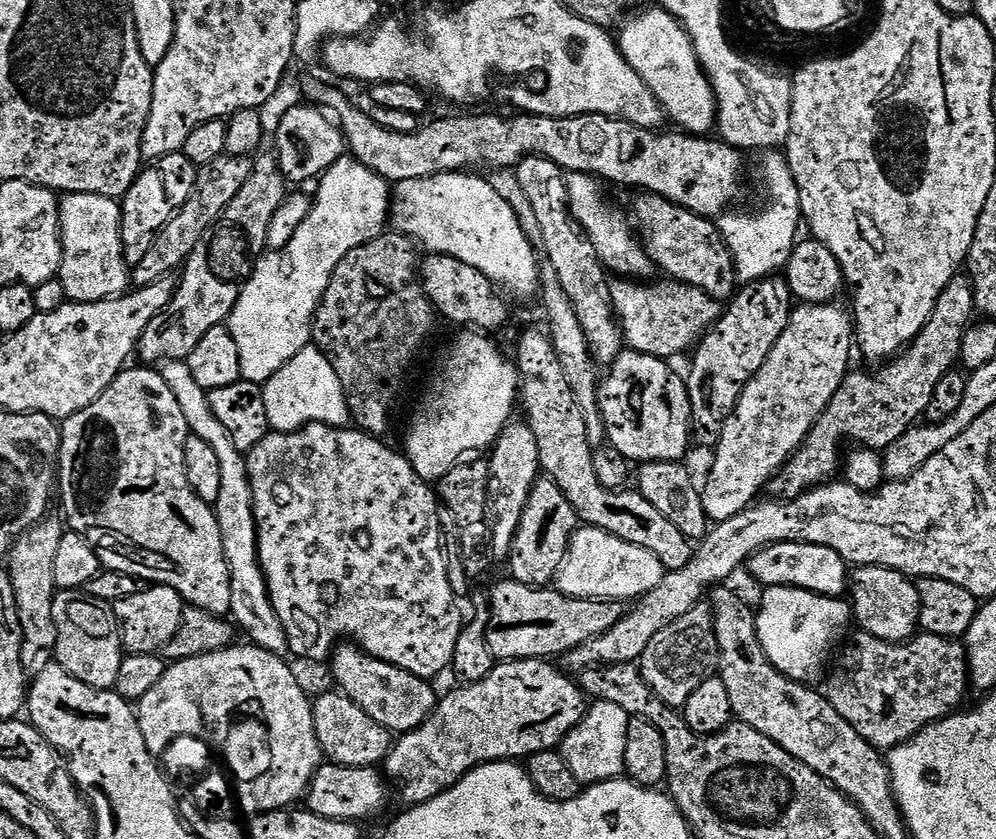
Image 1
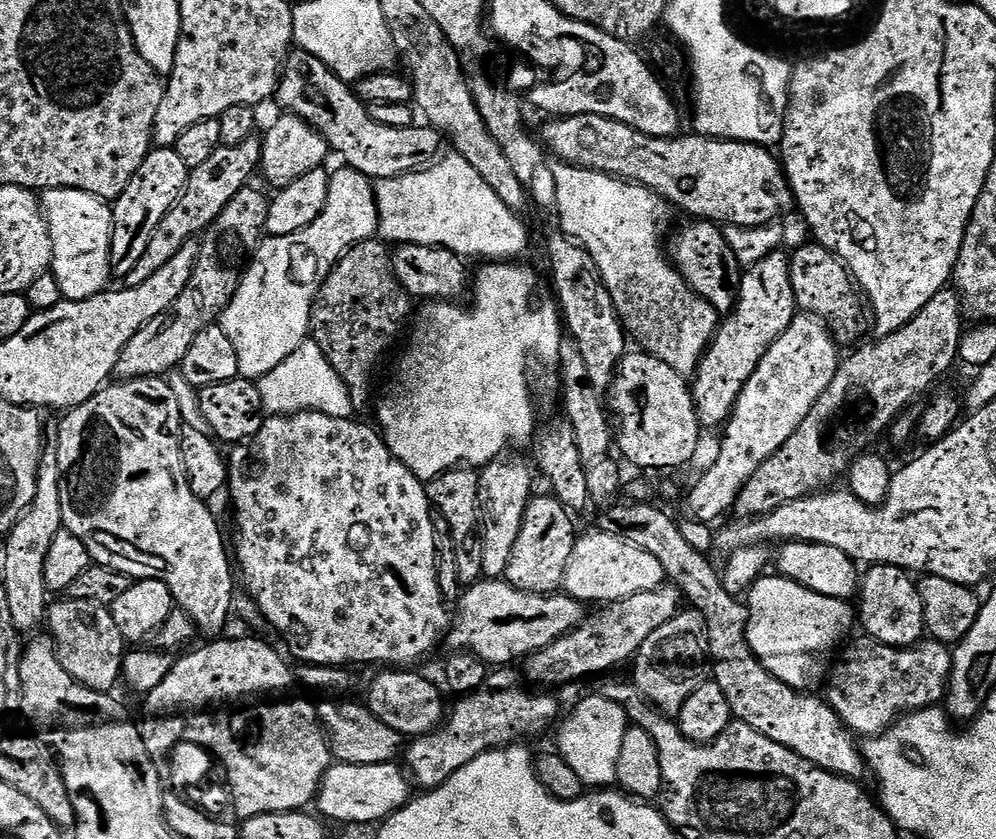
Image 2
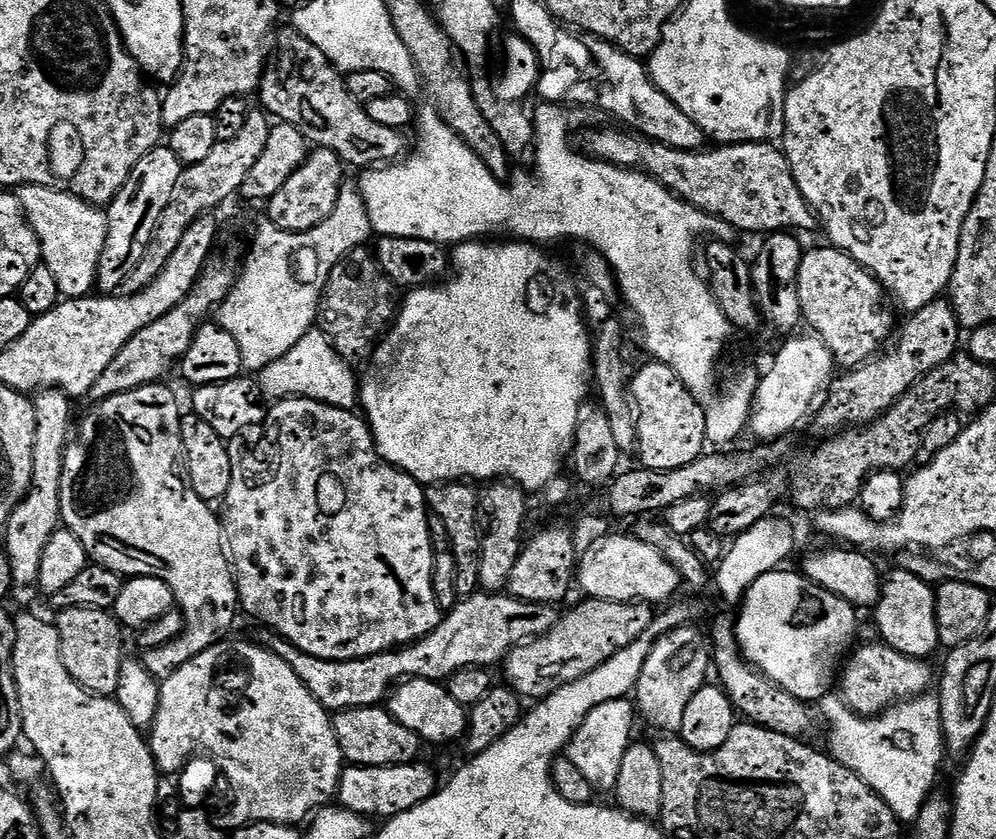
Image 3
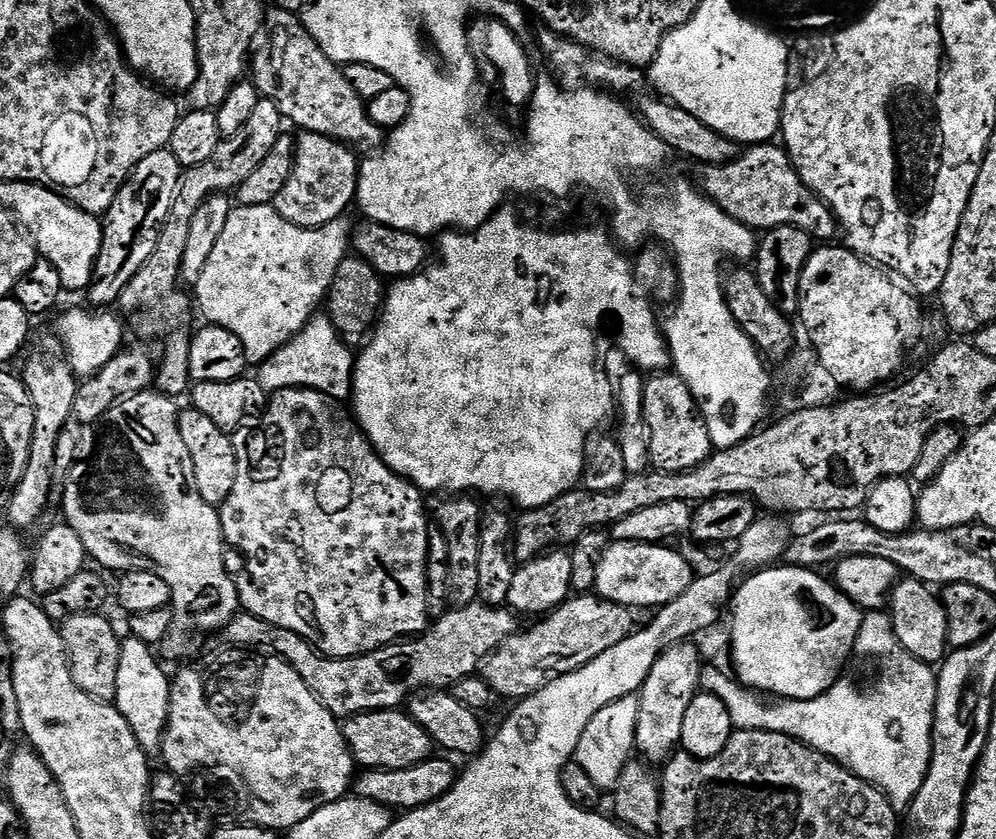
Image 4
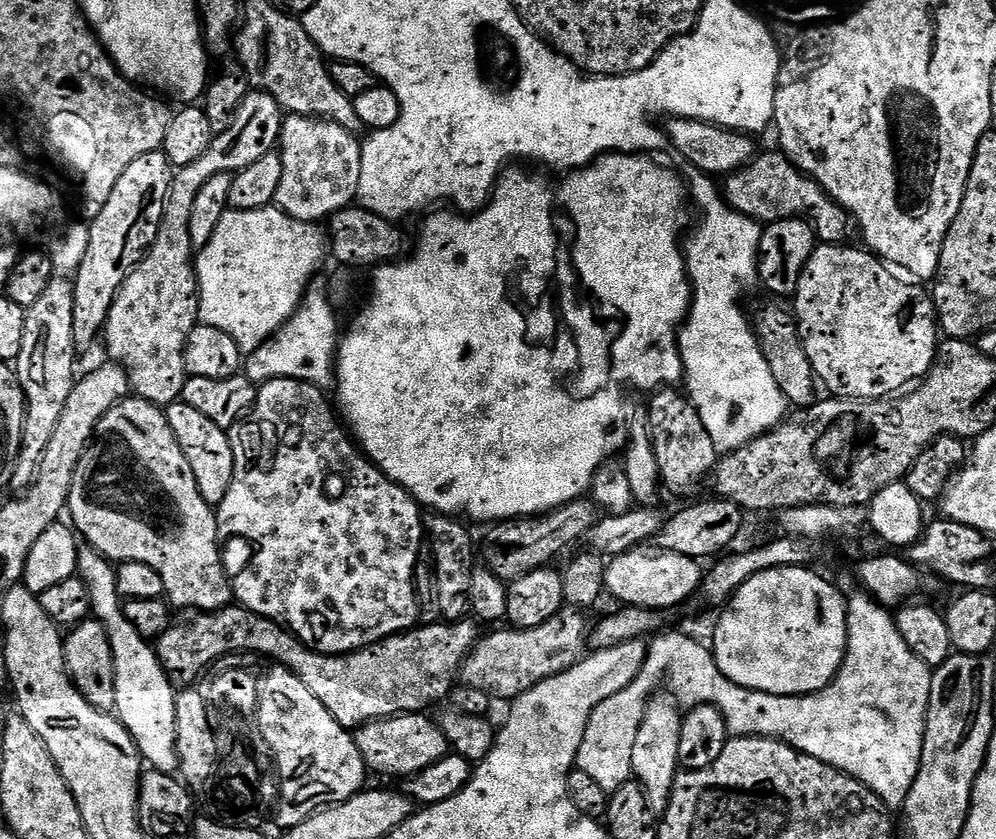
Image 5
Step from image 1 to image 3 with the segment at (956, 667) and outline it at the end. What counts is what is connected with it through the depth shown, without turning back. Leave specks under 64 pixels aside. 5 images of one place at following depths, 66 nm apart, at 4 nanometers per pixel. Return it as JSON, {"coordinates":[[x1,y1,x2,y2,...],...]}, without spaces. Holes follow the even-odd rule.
{"coordinates":[[875,643,864,644,860,649,857,647,847,657,838,680,839,695,859,716,878,716,894,704,925,695,931,689,928,687,934,684,934,672,932,676,928,660,915,660,894,650,889,644]]}

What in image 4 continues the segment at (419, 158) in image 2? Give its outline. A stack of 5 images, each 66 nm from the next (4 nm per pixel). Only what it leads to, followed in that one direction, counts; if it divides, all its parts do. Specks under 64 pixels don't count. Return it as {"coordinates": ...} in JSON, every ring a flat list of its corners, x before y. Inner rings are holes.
{"coordinates":[[281,8,265,11,262,35,250,56,250,80,261,97,272,101,281,117,285,121,293,120,298,126,297,129,334,138,341,144,349,145,357,154,375,154,386,143,385,129,378,127,368,117,366,101,354,94,350,82,346,82,343,67,330,59,318,46,318,42,314,42,314,38,304,28,303,19,297,13]]}

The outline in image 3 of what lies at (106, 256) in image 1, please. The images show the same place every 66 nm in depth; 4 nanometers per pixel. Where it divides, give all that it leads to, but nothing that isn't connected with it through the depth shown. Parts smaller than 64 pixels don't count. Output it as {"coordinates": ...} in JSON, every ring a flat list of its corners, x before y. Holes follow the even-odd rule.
{"coordinates":[[22,184,14,195,20,199,24,217,40,239,42,262,58,281,61,297,79,300,96,288,98,262,106,246,107,215,97,205,88,204,69,192,37,184]]}

